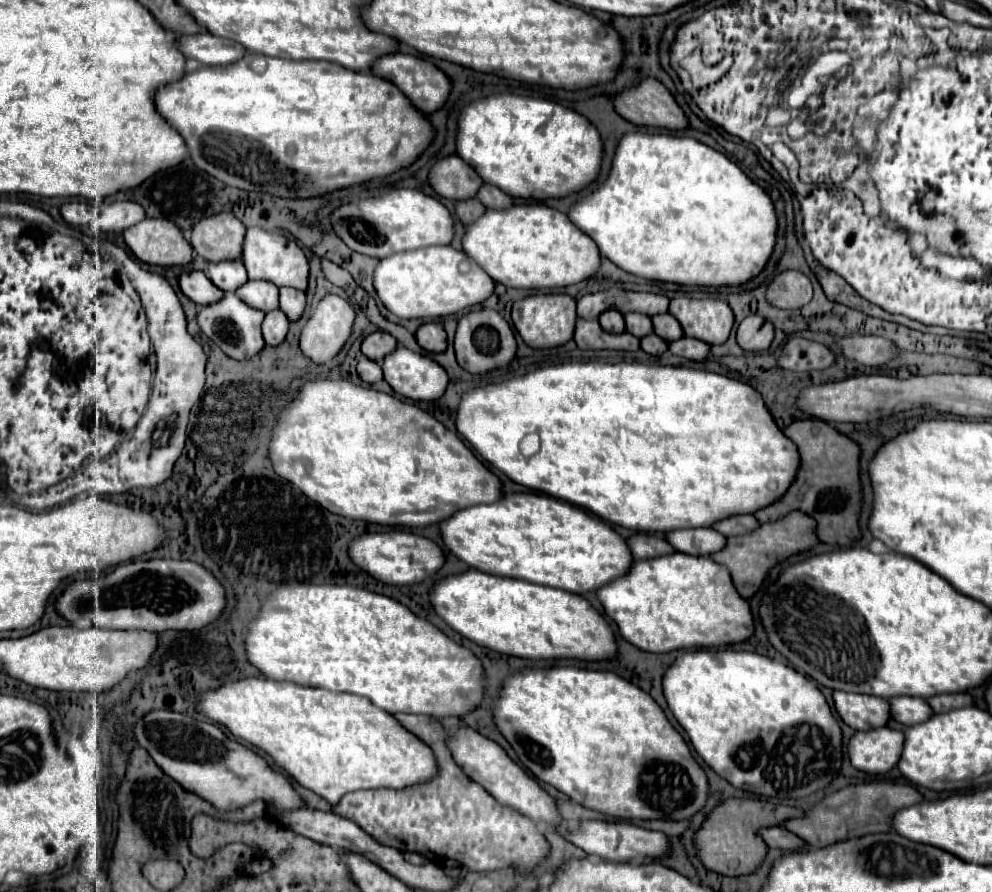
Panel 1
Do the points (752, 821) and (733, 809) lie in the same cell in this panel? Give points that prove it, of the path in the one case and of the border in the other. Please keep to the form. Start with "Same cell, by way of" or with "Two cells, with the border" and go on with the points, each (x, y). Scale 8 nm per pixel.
Same cell, by way of (743, 815)

